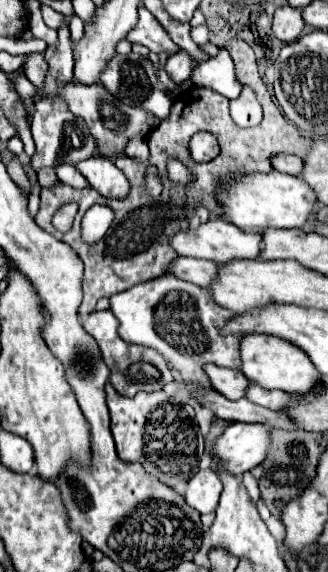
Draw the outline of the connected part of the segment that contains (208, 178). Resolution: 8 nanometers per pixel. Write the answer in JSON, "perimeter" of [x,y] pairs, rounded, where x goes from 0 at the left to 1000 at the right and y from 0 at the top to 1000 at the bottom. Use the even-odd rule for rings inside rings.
{"perimeter":[[[598,154],[598,157],[585,157],[585,164],[591,164],[591,171],[579,171],[579,178],[567,178],[567,182],[543,178],[524,189],[524,196],[549,196],[549,199],[524,199],[524,203],[512,203],[512,210],[494,210],[488,220],[470,224],[445,245],[457,255],[451,287],[470,287],[488,297],[494,318],[500,318],[500,332],[482,350],[463,350],[439,336],[445,290],[409,283],[390,273],[354,280],[354,290],[384,304],[384,311],[402,322],[396,343],[384,350],[335,350],[335,346],[305,343],[287,329],[226,332],[201,322],[171,322],[165,329],[152,329],[152,332],[134,329],[122,336],[122,367],[104,381],[110,392],[122,399],[134,399],[140,406],[152,406],[159,413],[171,413],[177,420],[207,423],[244,444],[244,451],[256,458],[256,486],[250,486],[256,524],[244,535],[250,552],[268,552],[287,542],[299,521],[311,521],[311,517],[341,517],[341,514],[390,507],[427,493],[451,493],[451,490],[518,479],[512,469],[524,465],[524,455],[537,455],[537,448],[543,448],[530,441],[530,434],[518,430],[518,413],[573,399],[573,381],[585,378],[585,367],[598,360],[622,360],[659,381],[677,378],[677,364],[665,360],[659,339],[677,332],[683,315],[701,315],[707,308],[750,308],[768,301],[823,301],[829,273],[866,266],[866,269],[896,269],[896,273],[927,276],[933,266],[951,259],[951,245],[927,241],[896,217],[866,210],[866,203],[854,199],[848,189],[835,189],[841,192],[835,210],[823,203],[811,203],[811,210],[799,210],[793,231],[787,231],[787,224],[744,224],[744,231],[738,231],[738,224],[720,220],[701,206],[701,196],[695,196],[701,175],[689,168],[677,168],[640,154]],[[598,231],[640,231],[659,238],[659,245],[671,252],[671,269],[646,283],[628,283],[628,287],[585,283],[579,266],[573,266],[573,248]],[[518,273],[549,276],[573,290],[573,297],[598,308],[585,322],[543,325],[512,315],[506,280]],[[207,353],[238,357],[238,378],[226,385],[220,402],[207,409],[183,409],[159,395],[159,378]],[[280,357],[335,360],[348,367],[348,388],[341,388],[341,399],[329,402],[323,416],[311,416],[293,430],[256,430],[256,423],[244,420],[244,385]]]}

